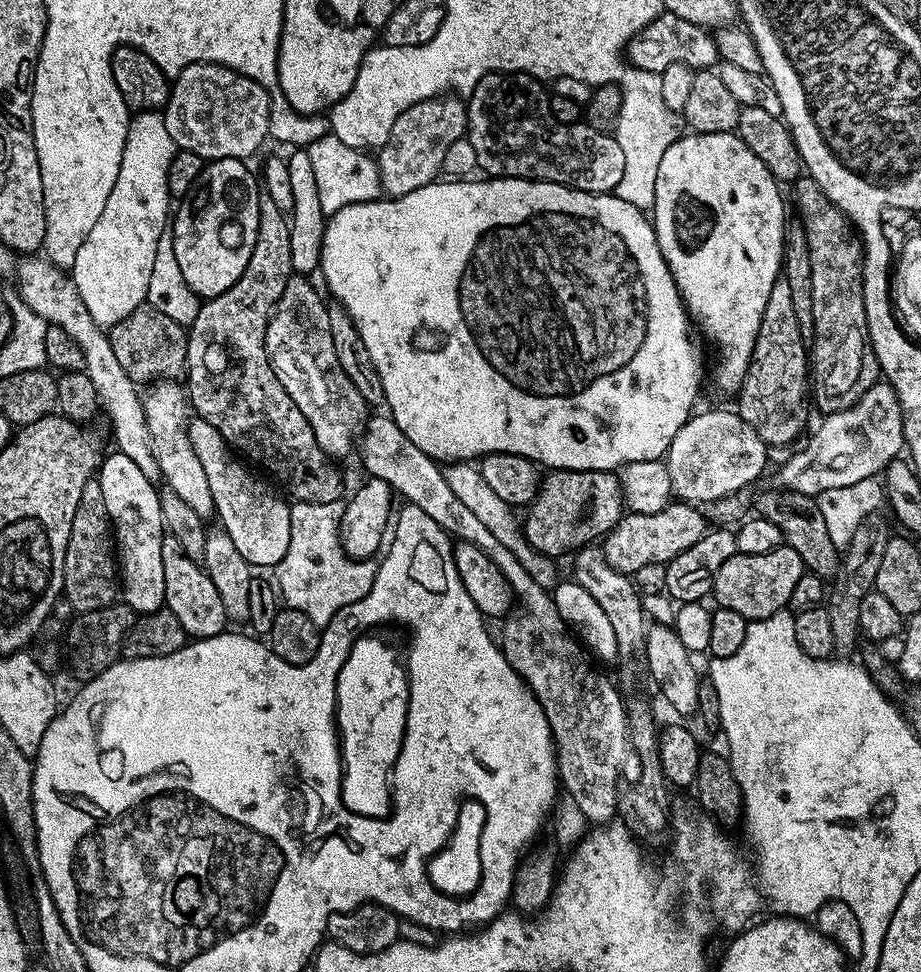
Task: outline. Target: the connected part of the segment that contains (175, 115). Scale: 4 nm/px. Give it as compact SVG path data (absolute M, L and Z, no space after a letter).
M198 63L179 69L171 81L168 102L162 109L162 115L177 149L198 154L205 162L218 159L247 161L248 156L259 150L260 143L269 139L272 123L268 91L249 76L235 72L225 64Z

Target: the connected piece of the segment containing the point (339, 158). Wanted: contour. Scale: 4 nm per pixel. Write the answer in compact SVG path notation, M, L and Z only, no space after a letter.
M331 132L308 145L307 151L316 177L318 198L327 216L348 205L377 200L383 195L379 163L367 151L348 146Z

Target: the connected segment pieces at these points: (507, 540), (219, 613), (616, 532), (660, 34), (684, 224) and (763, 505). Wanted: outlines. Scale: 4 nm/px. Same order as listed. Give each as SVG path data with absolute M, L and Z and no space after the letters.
M453 461L443 467L443 477L450 485L450 490L454 491L465 507L469 507L473 511L477 519L481 523L485 523L489 527L490 532L498 538L498 542L502 542L511 553L513 553L530 575L538 582L539 585L549 587L552 585L555 576L555 564L549 557L542 555L530 546L528 540L524 536L523 527L519 517L515 516L513 505L503 502L502 498L485 481L483 481L479 469L467 461Z
M169 534L165 535L162 542L162 566L166 570L166 594L164 595L164 603L174 614L174 618L178 618L178 622L182 622L182 630L186 630L189 637L198 640L205 640L225 631L229 619L226 610L222 610L222 598L218 598L218 589L214 587L214 582L210 582L208 573L204 571L203 563L191 559L182 550L182 545L178 542L177 538Z
M673 502L668 507L658 510L658 514L628 512L621 516L616 527L603 537L602 547L606 554L606 562L610 562L614 570L635 574L642 570L642 566L668 565L675 556L682 554L682 550L694 546L694 542L698 542L698 538L702 538L709 528L709 521L699 507L688 502Z
M661 11L660 16L654 18L654 22L650 22L637 36L629 40L626 60L631 67L633 64L634 67L641 68L644 74L651 74L664 72L666 66L675 64L685 64L693 70L712 70L717 67L720 55L716 49L716 37L709 29L699 28L694 22L685 22L682 18L678 18L678 14Z
M698 132L695 134L681 135L673 139L665 147L662 163L658 165L658 182L654 182L654 206L650 210L650 219L656 229L658 246L662 250L662 258L678 286L680 296L684 300L684 306L688 310L689 317L696 320L704 327L704 332L716 343L720 351L720 365L716 368L716 384L724 392L739 393L740 387L744 385L744 379L748 373L748 367L754 354L754 346L758 338L758 330L762 322L762 314L766 310L766 298L770 298L770 290L774 290L774 282L781 279L784 267L784 229L786 215L784 216L784 200L780 197L781 185L762 166L762 158L742 142L742 138L736 132L719 132L718 134L706 134Z
M764 492L760 497L755 497L754 508L756 508L763 519L774 522L778 530L784 535L784 544L789 548L798 550L805 569L815 572L817 576L832 578L839 573L842 559L841 549L834 546L830 538L830 530L826 530L826 521L822 518L822 510L818 510L816 497L798 494L797 492Z

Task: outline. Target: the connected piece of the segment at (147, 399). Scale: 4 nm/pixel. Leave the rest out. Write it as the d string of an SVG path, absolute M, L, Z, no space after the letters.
M163 378L149 383L147 388L148 393L145 391L142 396L144 413L163 483L178 494L196 514L203 518L211 517L216 511L214 494L210 490L210 478L206 478L206 470L202 462L198 462L198 454L194 454L190 431L190 401L185 389L177 381Z

